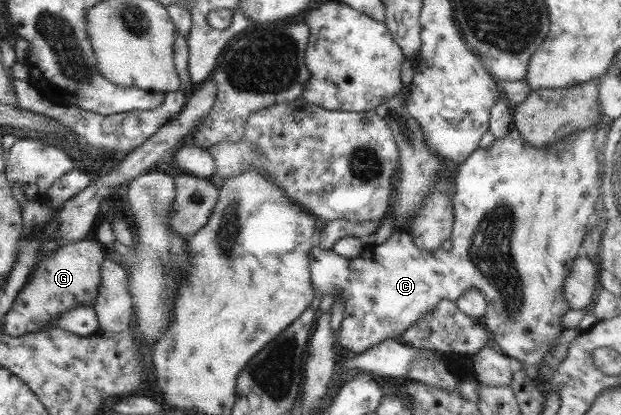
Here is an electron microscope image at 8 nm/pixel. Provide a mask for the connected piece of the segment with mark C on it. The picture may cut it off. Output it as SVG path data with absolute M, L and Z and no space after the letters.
M597 124L588 127L587 129L580 129L575 134L557 141L557 143L549 144L546 147L533 147L523 140L521 134L511 127L507 132L505 138L495 139L493 146L489 148L477 148L468 158L458 166L458 172L454 176L452 197L452 208L454 209L454 224L452 227L452 249L444 250L442 247L434 252L422 250L419 246L414 244L412 236L405 229L396 228L391 237L380 245L366 243L366 247L360 256L354 258L341 257L337 255L332 249L321 249L319 246L313 246L309 254L309 267L311 272L312 286L315 288L315 293L320 295L323 293L331 293L333 297L339 295L345 303L345 311L343 320L340 326L340 333L337 338L337 345L339 348L347 349L352 352L352 355L363 353L367 349L382 343L382 341L389 339L397 339L403 335L403 332L413 325L422 315L428 314L441 300L449 300L456 302L463 293L476 287L487 300L487 309L485 315L481 319L484 326L489 333L489 341L491 345L504 354L507 358L517 359L521 363L522 368L526 366L535 366L543 374L535 378L537 389L544 390L548 377L548 364L550 361L551 348L553 348L553 341L561 336L564 330L562 317L570 309L567 300L563 293L563 284L565 278L572 270L574 259L578 254L582 253L582 241L585 234L588 233L589 225L593 219L598 217L601 187L597 183L598 167L601 165L601 144L597 143L596 131Z

